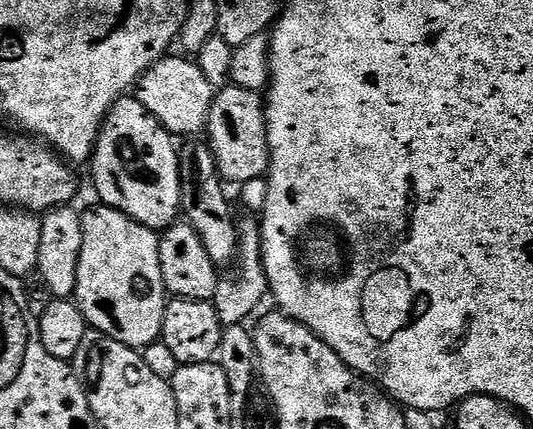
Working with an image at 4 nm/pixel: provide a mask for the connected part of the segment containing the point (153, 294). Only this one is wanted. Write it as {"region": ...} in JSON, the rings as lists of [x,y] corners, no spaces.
{"region":[[[99,205],[81,216],[83,252],[75,301],[83,312],[85,325],[98,330],[132,350],[144,351],[161,337],[167,295],[163,268],[159,264],[158,231],[147,228],[110,206]]]}

